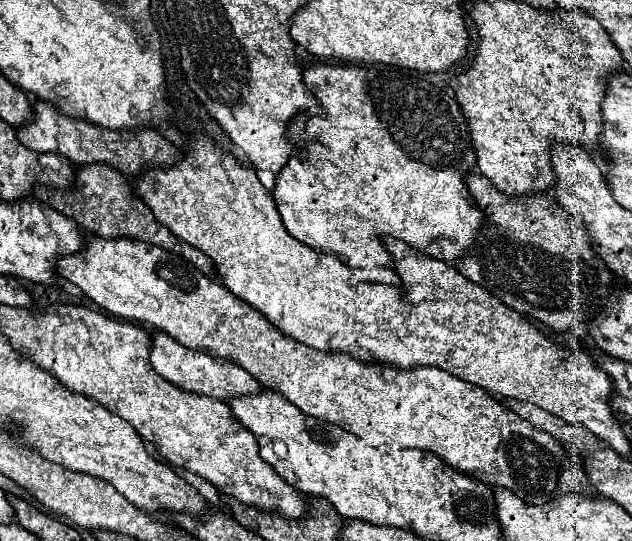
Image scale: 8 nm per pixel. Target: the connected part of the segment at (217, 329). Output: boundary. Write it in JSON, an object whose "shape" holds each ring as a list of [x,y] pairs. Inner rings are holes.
{"shape":[[[87,236],[87,248],[73,256],[61,258],[57,262],[57,270],[63,278],[77,284],[91,300],[111,314],[137,320],[141,324],[147,322],[155,330],[175,338],[185,348],[199,350],[245,368],[259,384],[281,392],[305,414],[347,428],[347,432],[363,438],[379,452],[393,452],[395,448],[419,448],[433,452],[453,470],[485,482],[491,488],[509,488],[529,504],[547,504],[561,494],[571,494],[585,490],[583,486],[593,486],[579,456],[569,456],[569,452],[551,434],[537,430],[531,422],[503,406],[503,400],[499,402],[483,388],[439,368],[421,366],[403,372],[393,366],[363,364],[347,354],[325,354],[303,346],[291,338],[285,338],[261,312],[233,296],[223,284],[203,276],[193,264],[187,266],[187,262],[175,252],[165,252],[157,246],[131,238],[103,240],[99,236]]]}

